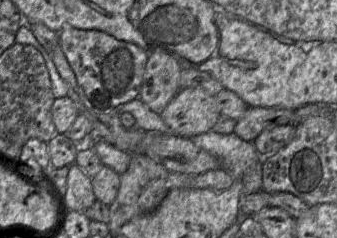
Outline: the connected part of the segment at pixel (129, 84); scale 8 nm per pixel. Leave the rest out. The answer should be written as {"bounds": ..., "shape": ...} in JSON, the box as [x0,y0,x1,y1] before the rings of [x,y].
{"bounds":[59,25,149,111],"shape":[[[64,25],[59,31],[60,47],[72,68],[78,86],[94,109],[107,111],[140,97],[149,53],[140,46],[119,40],[95,29]]]}

